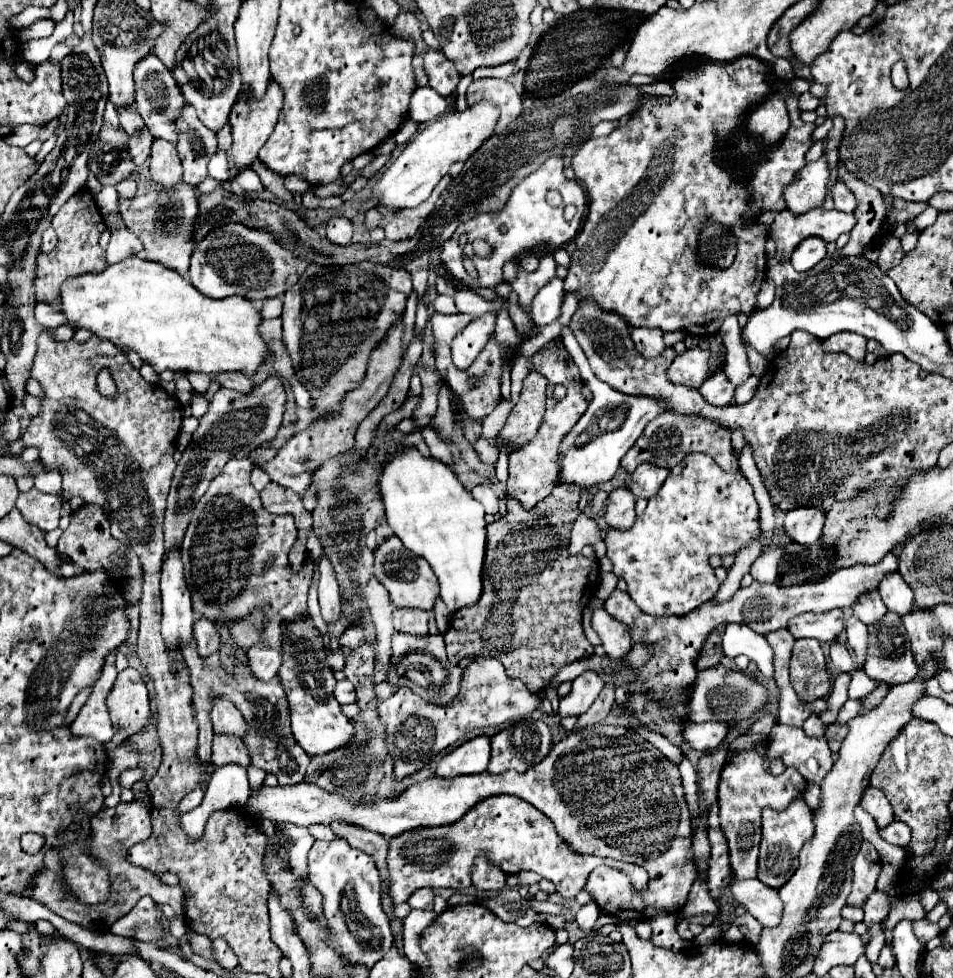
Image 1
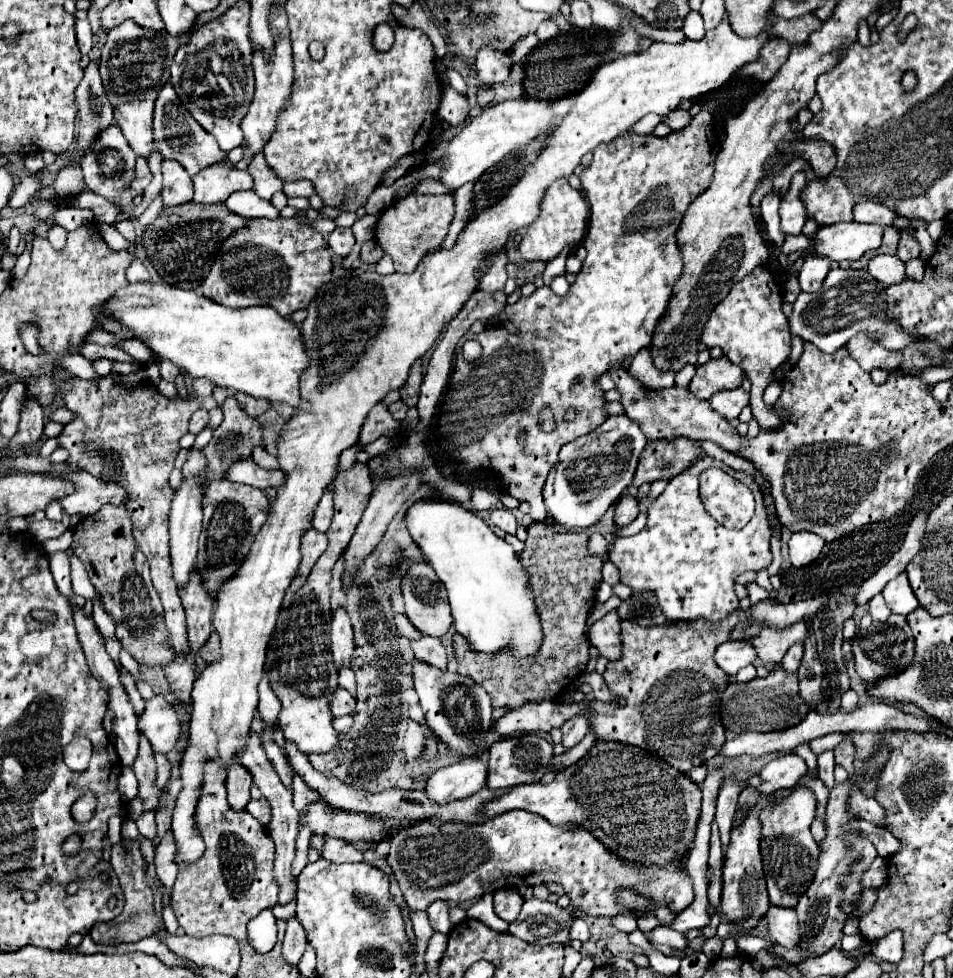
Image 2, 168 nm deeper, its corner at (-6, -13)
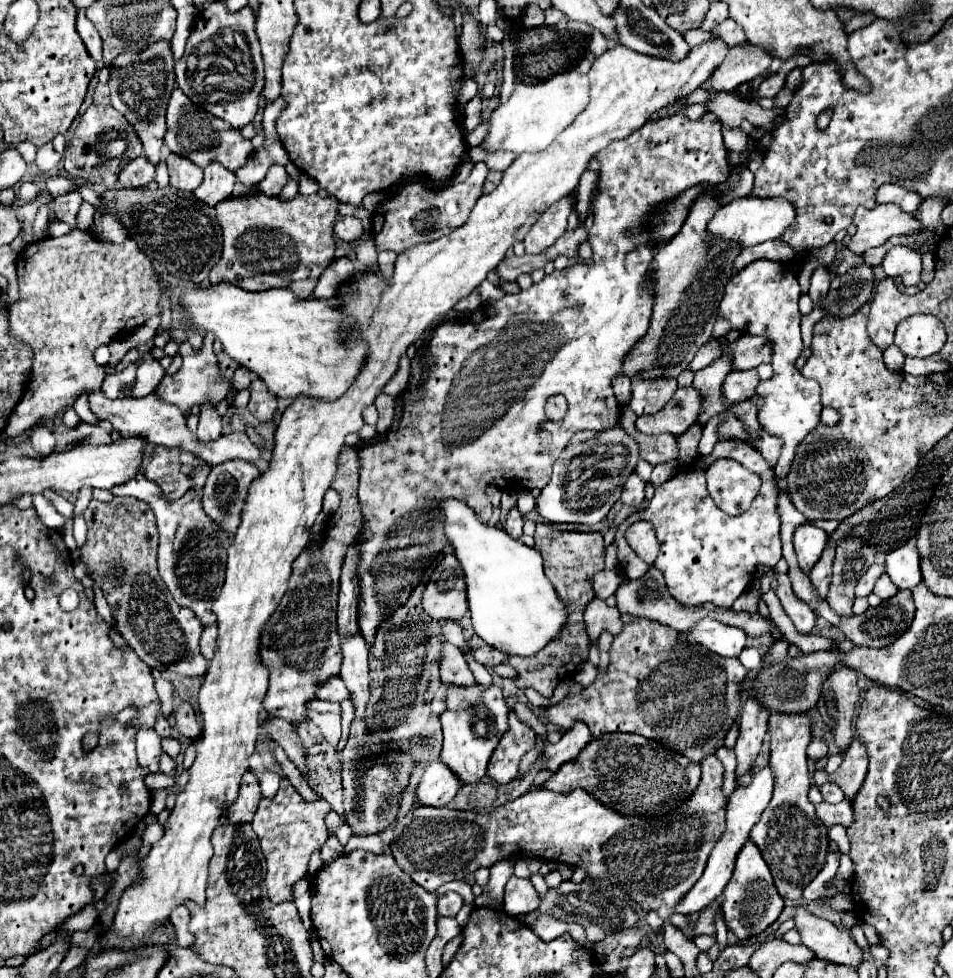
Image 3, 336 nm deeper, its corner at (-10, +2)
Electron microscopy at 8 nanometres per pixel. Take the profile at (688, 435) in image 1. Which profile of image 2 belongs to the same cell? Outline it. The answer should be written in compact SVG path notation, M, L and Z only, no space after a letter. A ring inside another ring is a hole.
M677 438L671 442L659 440L647 444L639 458L639 466L635 472L635 486L681 474L701 452L703 452L701 446L689 438Z

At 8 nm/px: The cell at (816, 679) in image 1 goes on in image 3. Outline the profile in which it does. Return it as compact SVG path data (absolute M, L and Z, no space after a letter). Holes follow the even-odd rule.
M827 545L821 559L817 561L817 565L811 569L809 573L809 579L815 587L815 591L819 593L819 597L823 599L827 595L827 587L829 587L829 581L831 581L831 563L833 563L833 553L835 553L835 547Z

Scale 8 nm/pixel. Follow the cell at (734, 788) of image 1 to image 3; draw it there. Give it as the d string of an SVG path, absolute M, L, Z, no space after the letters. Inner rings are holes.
M751 839L741 847L741 851L735 859L733 877L731 877L729 885L725 887L721 901L723 901L721 907L725 913L725 923L737 935L737 939L747 939L751 935L765 931L779 917L779 913L783 909L783 899L779 897L779 893L773 885L769 867L763 861L757 845Z

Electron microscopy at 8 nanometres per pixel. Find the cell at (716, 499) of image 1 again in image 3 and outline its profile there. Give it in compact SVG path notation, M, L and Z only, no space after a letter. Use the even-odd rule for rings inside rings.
M729 439L729 441L719 441L719 443L715 445L715 449L713 449L713 453L711 453L711 455L707 455L707 457L699 457L699 459L697 459L697 461L695 461L693 465L691 465L689 469L683 469L683 471L679 471L677 475L673 475L673 477L671 477L669 481L665 481L663 485L655 487L655 495L653 495L653 499L649 501L649 507L647 507L647 511L643 511L643 513L635 513L635 515L631 515L629 519L625 519L625 521L621 523L621 527L617 529L617 535L615 535L615 545L617 545L617 551L619 551L619 567L621 567L621 571L623 571L623 575L625 575L627 579L637 579L637 577L641 577L641 575L643 575L643 573L645 573L645 571L649 569L649 565L647 565L647 563L643 563L643 559L641 559L641 557L639 557L639 555L637 555L637 553L635 553L635 551L633 551L633 549L629 547L629 543L625 541L625 529L627 529L627 527L629 527L631 523L635 523L635 521L649 521L649 523L653 525L653 529L655 529L655 535L657 535L657 539L659 539L659 545L661 545L661 551L659 551L659 555L657 555L657 559L655 559L655 563L653 563L653 565L655 565L655 567L657 567L659 571L663 571L663 575L665 575L665 583L667 583L667 589L669 589L669 593L673 595L673 599L677 599L677 601L679 601L681 605L703 605L703 603L713 603L713 605L717 605L717 607L731 607L731 605L733 605L733 601L735 601L735 599L737 599L737 597L739 597L739 595L741 595L741 593L743 593L743 591L745 591L745 589L749 587L749 583L751 583L751 579L753 579L753 573L755 573L755 567L757 567L759 563L765 563L765 565L769 565L769 567L775 567L775 563L777 563L777 561L781 559L781 541L779 541L779 517L777 517L777 511L775 511L775 501L777 501L777 491L775 491L775 485L773 485L773 471L771 471L771 467L767 465L767 461L765 461L765 459L763 459L763 457L761 457L761 455L759 455L759 453L757 453L757 451L755 451L755 449L753 449L753 447L749 445L749 443L747 443L747 441L739 441L739 439ZM721 457L729 457L729 459L735 459L735 461L739 461L741 465L747 465L747 469L755 471L755 473L757 473L757 475L761 477L761 481L763 481L763 483L761 483L761 489L759 489L759 495L757 495L757 499L753 501L753 505L751 505L751 507L747 509L747 513L743 513L743 515L737 515L737 517L731 517L731 515L723 513L723 511L721 511L721 509L719 509L719 507L717 507L717 505L713 503L713 499L709 497L709 493L707 493L707 487L705 487L705 471L703 471L701 467L693 467L693 465L711 465L711 463L713 463L713 459L721 459Z

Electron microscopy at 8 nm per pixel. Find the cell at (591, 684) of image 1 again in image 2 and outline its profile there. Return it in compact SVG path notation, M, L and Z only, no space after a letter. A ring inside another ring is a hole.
M589 714L587 716L575 716L573 720L567 720L561 728L563 732L563 748L571 750L575 744L579 744L583 740L583 736L589 732Z

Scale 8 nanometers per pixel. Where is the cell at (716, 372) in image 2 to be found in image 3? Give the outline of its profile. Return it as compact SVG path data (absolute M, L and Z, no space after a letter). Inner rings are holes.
M741 335L737 341L725 343L725 345L723 345L723 351L725 351L727 355L731 355L733 369L739 369L739 371L755 369L757 365L771 361L769 341L765 341L763 337Z

